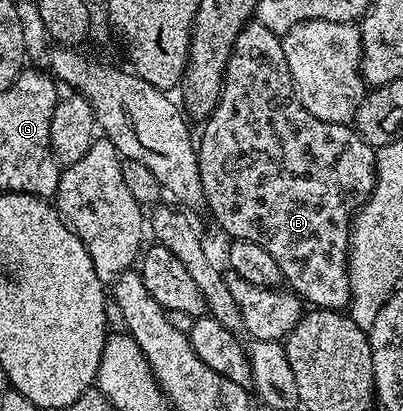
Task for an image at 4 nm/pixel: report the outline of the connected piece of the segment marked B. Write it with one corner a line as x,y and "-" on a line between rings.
256,22
246,26
237,38
237,45
233,48
232,56
229,57
227,79
221,99
218,101
216,111
206,124
209,125
206,126
205,133
199,136
197,161
203,178
208,211
213,211
213,216
221,223
222,230
233,240
246,240
263,246
263,250
267,250
267,254
271,254
271,258
275,258
275,262
279,262
282,277
287,281
288,287
296,292
306,305
313,304
309,306
314,309
348,309
350,301
353,299
353,290
349,281
351,233
355,225
355,217
373,197
373,191
377,189
377,152
374,148
358,134
356,127
335,122
323,122
319,118
315,118
315,114
311,114
311,110
307,110
303,106
303,102
297,97
297,87
293,85
282,37
276,36
271,30
262,28

